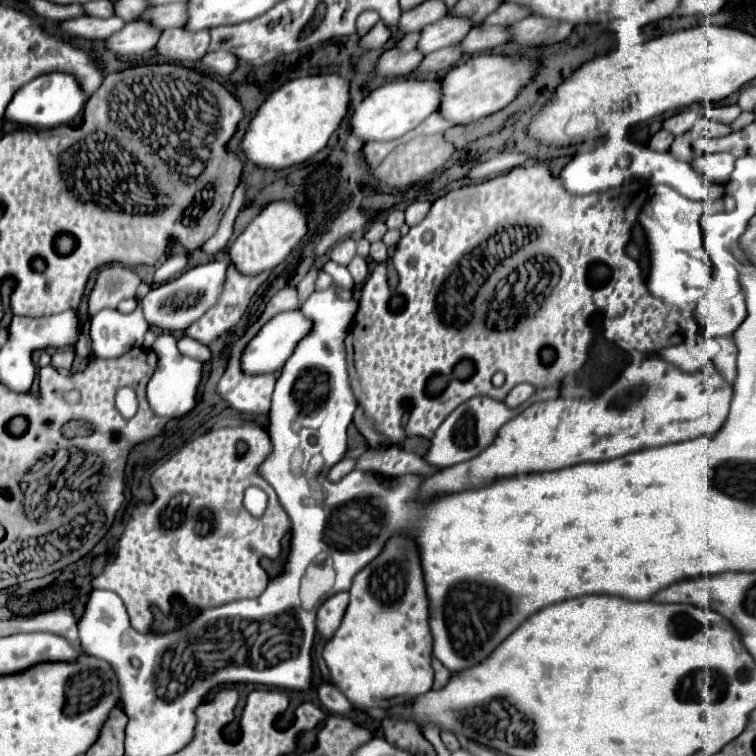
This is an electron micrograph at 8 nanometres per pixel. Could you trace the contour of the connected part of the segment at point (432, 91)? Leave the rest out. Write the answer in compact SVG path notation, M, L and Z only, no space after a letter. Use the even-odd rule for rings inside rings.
M396 79L374 89L350 115L350 133L362 143L370 141L392 141L404 133L418 127L430 113L438 111L440 105L438 81L418 81L418 79Z

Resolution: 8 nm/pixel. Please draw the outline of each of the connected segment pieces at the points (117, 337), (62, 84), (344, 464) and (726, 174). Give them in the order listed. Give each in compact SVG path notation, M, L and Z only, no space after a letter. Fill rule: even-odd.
M102 309L92 317L90 323L90 341L92 353L100 359L118 357L132 347L142 347L148 323L142 317L142 311L124 315L116 309Z
M50 73L50 75L36 77L30 83L26 83L24 87L20 87L16 91L16 95L12 97L12 101L8 103L4 117L8 121L28 125L34 129L36 127L48 129L48 127L58 127L58 125L68 123L82 107L84 107L84 95L82 95L78 83L74 81L74 77L68 73Z
M342 459L340 463L337 463L327 474L327 478L331 482L337 482L342 477L348 473L348 471L352 471L352 467L354 467L354 459Z
M708 153L708 155L692 159L690 165L692 169L696 169L696 173L704 175L706 179L714 183L726 183L734 169L734 161L736 157L726 155L726 153Z

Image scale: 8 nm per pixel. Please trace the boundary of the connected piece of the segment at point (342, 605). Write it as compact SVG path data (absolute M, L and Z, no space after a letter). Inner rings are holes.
M336 593L328 597L316 611L316 633L322 639L330 639L338 629L344 611L348 607L348 593Z

